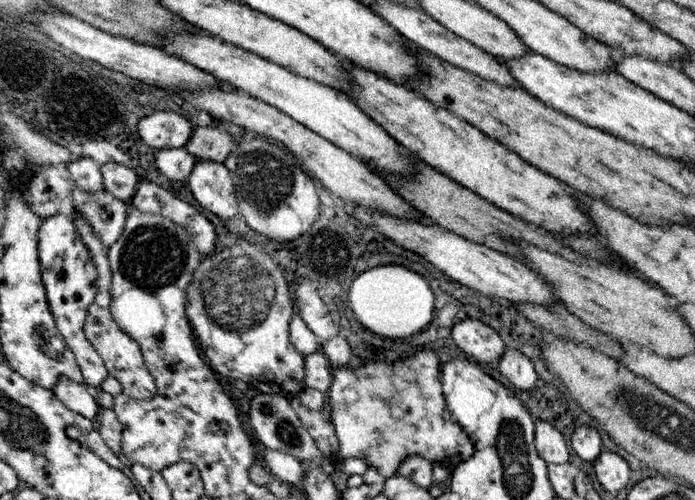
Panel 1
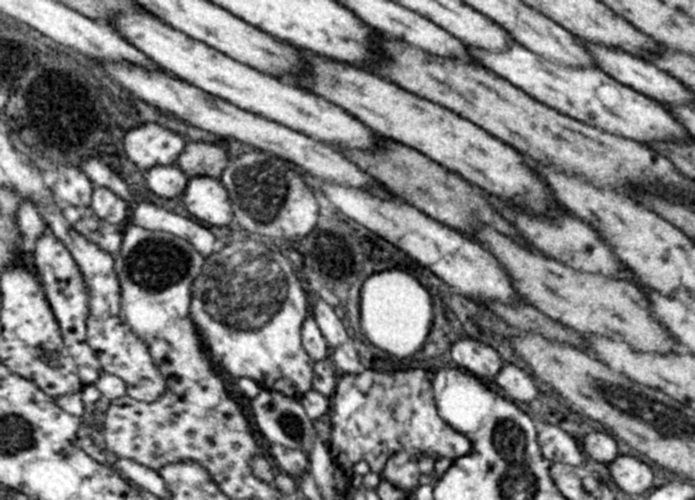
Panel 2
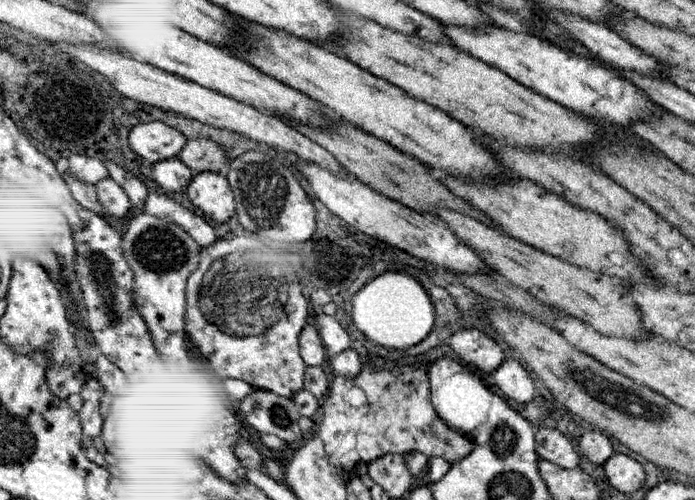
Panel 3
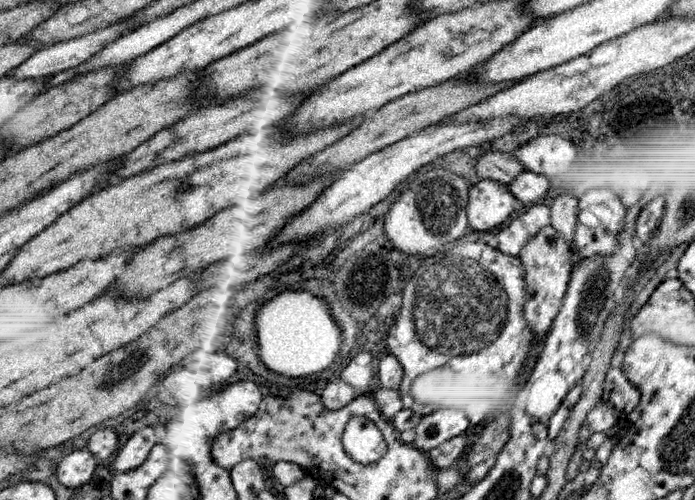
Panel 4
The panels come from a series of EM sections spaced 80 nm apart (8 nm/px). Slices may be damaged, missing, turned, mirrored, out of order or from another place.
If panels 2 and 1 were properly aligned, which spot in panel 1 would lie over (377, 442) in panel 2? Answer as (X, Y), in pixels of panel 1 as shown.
(381, 445)

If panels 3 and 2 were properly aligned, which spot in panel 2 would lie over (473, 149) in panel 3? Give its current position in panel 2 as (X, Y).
(473, 143)

